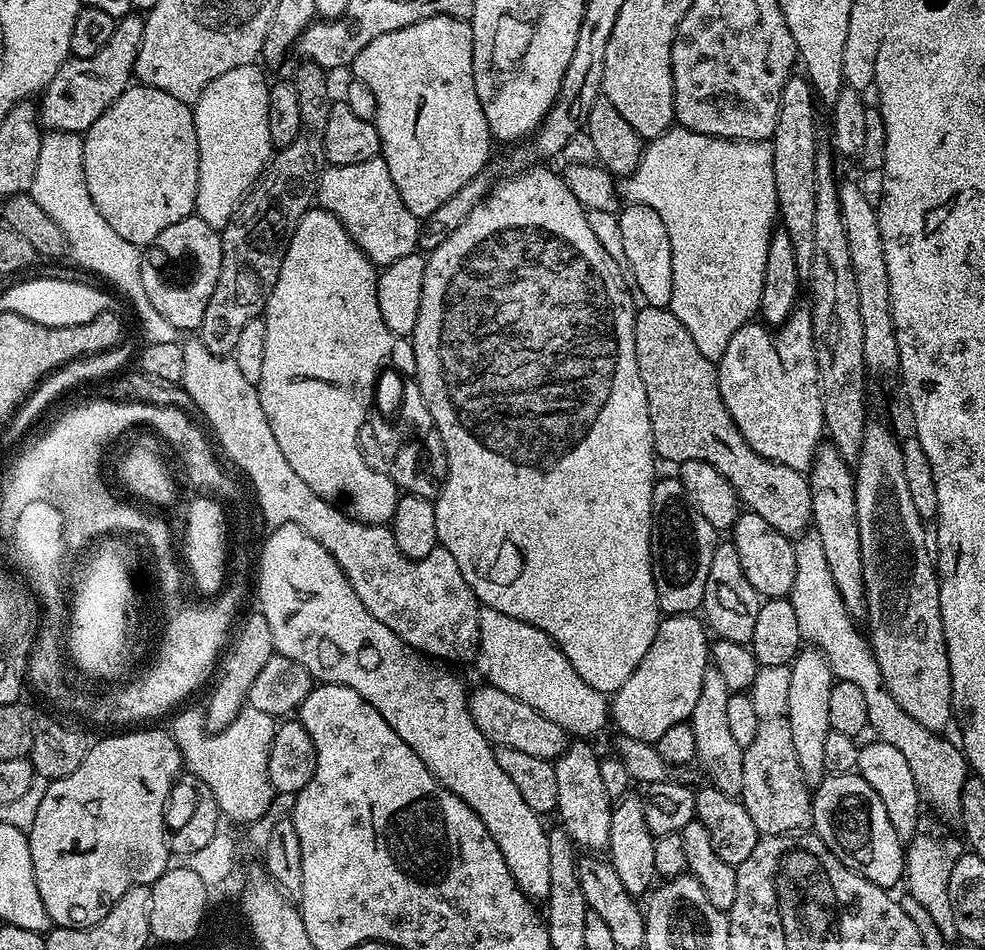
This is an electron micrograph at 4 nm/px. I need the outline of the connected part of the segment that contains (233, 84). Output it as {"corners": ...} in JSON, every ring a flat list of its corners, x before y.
{"corners":[[259,63,226,70,226,74,214,78,214,82,205,86,194,105,192,117,198,134,198,194,195,215,199,216,202,222,206,222,206,226,217,230,223,230,235,217,242,201,260,179,274,155,268,117,270,80,264,77,263,71,265,72,265,69]]}

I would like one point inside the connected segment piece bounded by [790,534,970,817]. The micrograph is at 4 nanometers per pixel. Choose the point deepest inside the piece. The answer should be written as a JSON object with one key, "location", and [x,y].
{"location":[824,621]}

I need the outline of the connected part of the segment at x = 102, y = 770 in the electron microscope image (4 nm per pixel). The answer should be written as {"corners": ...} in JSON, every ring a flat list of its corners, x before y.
{"corners":[[155,726,145,735,98,742,74,774,49,783,34,826,27,829,30,862,34,862,34,882,42,894,42,906,58,928,89,928,102,918,130,890,139,884,153,884,169,868,170,840,164,826,164,807,174,781,181,775,178,746,167,731]]}

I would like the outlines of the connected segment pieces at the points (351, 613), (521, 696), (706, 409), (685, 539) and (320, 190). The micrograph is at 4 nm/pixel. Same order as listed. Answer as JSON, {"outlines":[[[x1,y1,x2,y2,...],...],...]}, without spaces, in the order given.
{"outlines":[[[278,524,271,531,263,537,262,547,259,549,258,575,254,580,254,591,259,610,270,626,270,638,274,638,275,651,308,668,313,681,321,684,350,686,350,690,358,690,358,694,362,694,362,698,366,698,366,702,370,702,370,706,374,706,374,710,378,710,378,714,382,714,382,718,386,718,390,730,394,730,394,734,398,734,398,738,402,738,402,742,406,742,406,746,410,746,410,750,414,750,414,754,418,754,418,758,422,758,422,762,432,771,436,781,449,788,455,796,460,796,462,802,466,802,466,806,470,806,470,810,474,810,474,814,478,814,478,818,482,818,482,822,486,826,486,830,490,830,498,850,502,850,502,858,506,858,506,866,510,866,510,874,516,879,517,888,521,888,530,898,547,897,550,890,548,832,546,828,540,825,541,817,534,810,530,810,530,806,526,806,526,801,522,799,522,794,518,794,518,786,514,786,514,782,510,782,510,777,502,770,502,766,498,766,498,758,492,741,484,737,482,730,478,730,478,726,470,714,468,709,469,693,466,688,464,692,463,682,448,669,451,667,447,663,426,656,416,648,411,648,406,641,398,638,398,634,394,634,394,630,390,630,390,626,382,626,382,622,378,622,378,618,374,618,374,614,370,614,370,610,366,610,366,606,362,606,362,598,358,598,358,594,354,594,354,586,350,586,350,582,338,566,338,562,317,540,310,538,310,534,306,534,296,524]],[[481,607,476,631,474,665,485,676,491,687,534,706,542,718,558,722,562,730,572,738,592,738,610,720,610,700,594,686,589,686,570,666,566,654,538,626,510,618,502,610]],[[643,305,634,322,634,346,638,358,638,370,642,374,642,386,646,386,646,402,650,414,652,431,652,451,661,461,673,460,676,466,697,460,706,462,718,470,726,482,736,491,737,501,747,511,753,512,786,537,797,537,812,519,812,499,805,473,785,464,778,464,758,454,750,446,747,435,736,425,729,401,720,393,722,382,716,376,717,365,698,350,690,330,678,322,678,318,668,308]],[[679,475,664,476,652,485,652,573,661,613,692,614,703,605,706,574,718,543,718,529,710,526,689,502]],[[383,156,366,158,366,162,354,162,354,166,333,164,325,167,320,176,320,184,316,187,316,200,319,207,340,219,352,241,365,252,373,264,383,266,398,262,398,258,406,258,406,254,417,251,421,221,414,214,410,214,410,210,406,210,406,202,402,202,398,186,394,186,394,178,390,178,390,170,386,170]]]}

